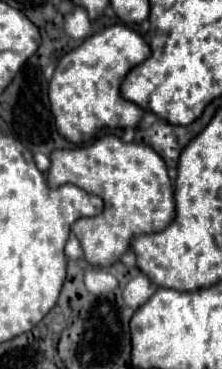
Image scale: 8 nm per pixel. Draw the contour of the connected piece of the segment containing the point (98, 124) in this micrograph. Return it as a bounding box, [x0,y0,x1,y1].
[49,24,149,144]

